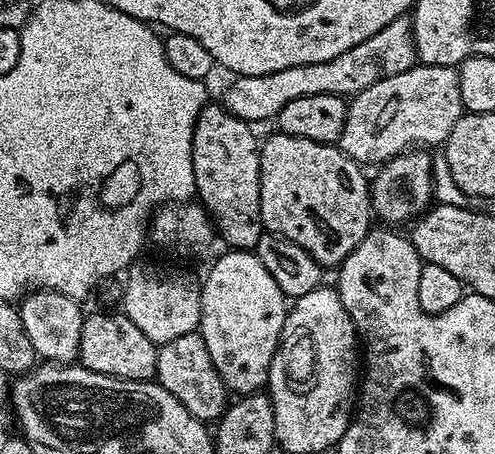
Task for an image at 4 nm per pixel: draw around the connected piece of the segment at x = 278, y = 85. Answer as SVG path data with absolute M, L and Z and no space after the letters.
M408 16L396 17L394 21L387 23L387 27L383 27L383 31L375 31L371 39L363 39L363 43L351 47L351 51L343 51L343 55L335 55L335 59L327 59L327 63L307 63L303 67L287 67L283 71L271 71L267 75L237 77L221 97L221 101L229 113L235 114L242 121L258 123L257 121L265 121L268 117L269 120L276 118L277 113L287 107L287 103L303 99L303 95L335 95L349 99L391 75L412 69L416 64L418 59L412 20Z

